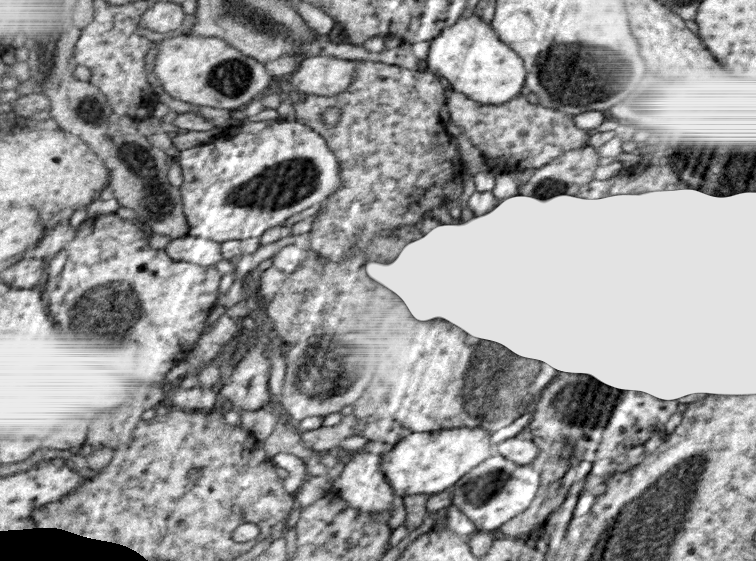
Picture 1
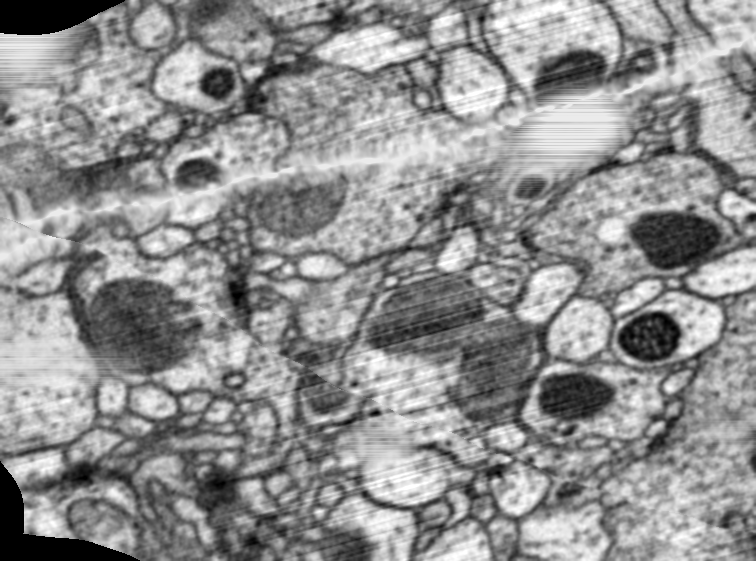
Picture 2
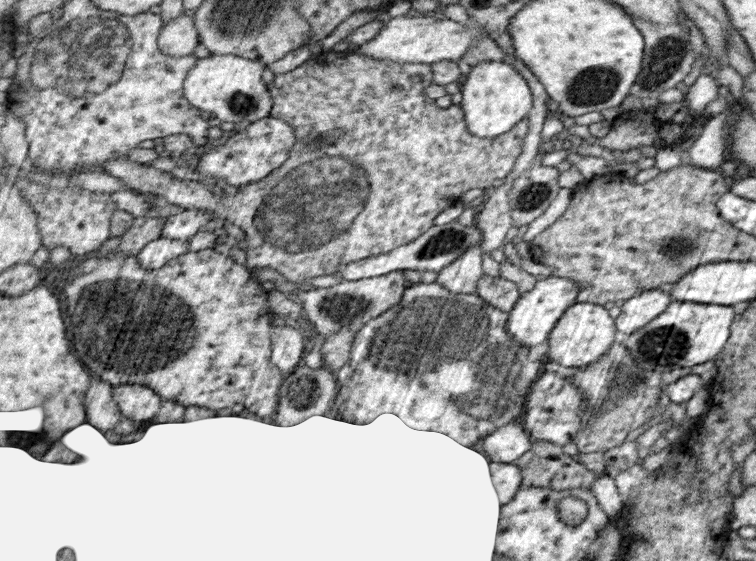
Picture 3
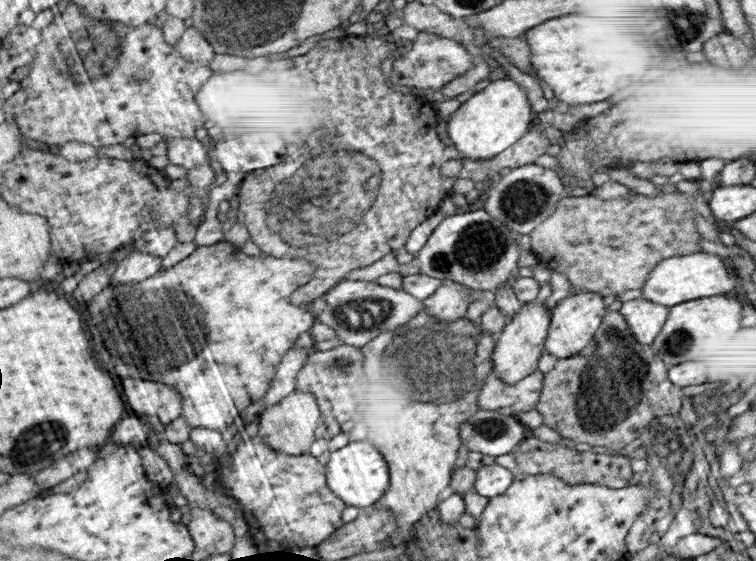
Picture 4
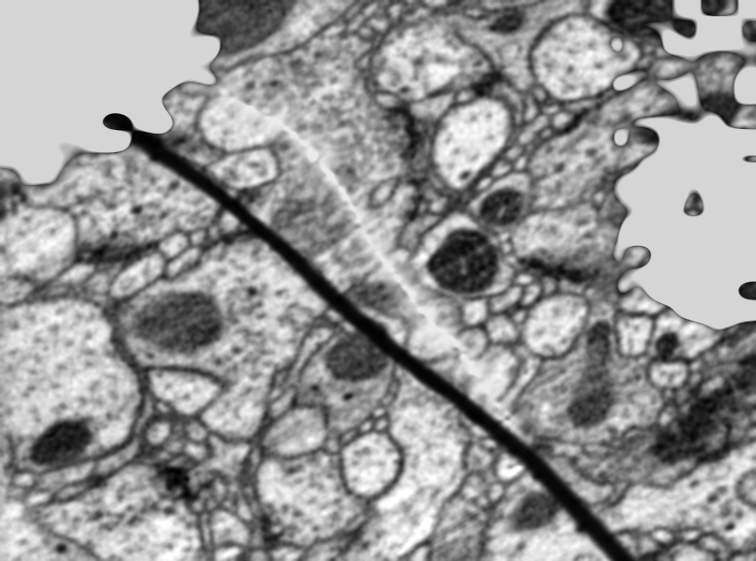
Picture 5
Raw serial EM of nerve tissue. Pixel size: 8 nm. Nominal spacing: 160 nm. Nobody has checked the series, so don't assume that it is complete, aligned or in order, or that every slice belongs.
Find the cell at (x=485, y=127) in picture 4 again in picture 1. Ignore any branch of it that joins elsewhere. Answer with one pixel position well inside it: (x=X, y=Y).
(x=479, y=64)

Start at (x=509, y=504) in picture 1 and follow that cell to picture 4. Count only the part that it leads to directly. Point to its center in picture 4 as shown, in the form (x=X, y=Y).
(x=493, y=481)

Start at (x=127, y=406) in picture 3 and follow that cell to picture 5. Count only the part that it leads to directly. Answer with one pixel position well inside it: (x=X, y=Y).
(x=189, y=393)

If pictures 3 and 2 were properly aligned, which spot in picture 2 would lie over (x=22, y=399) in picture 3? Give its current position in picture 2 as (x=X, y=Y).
(x=44, y=403)

